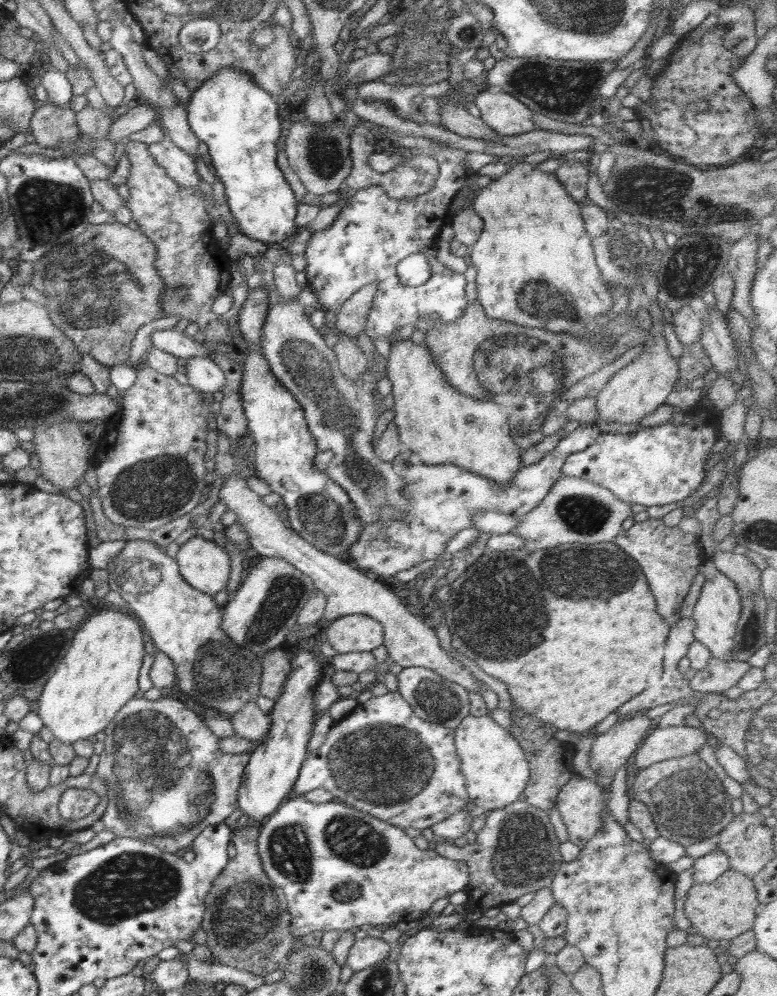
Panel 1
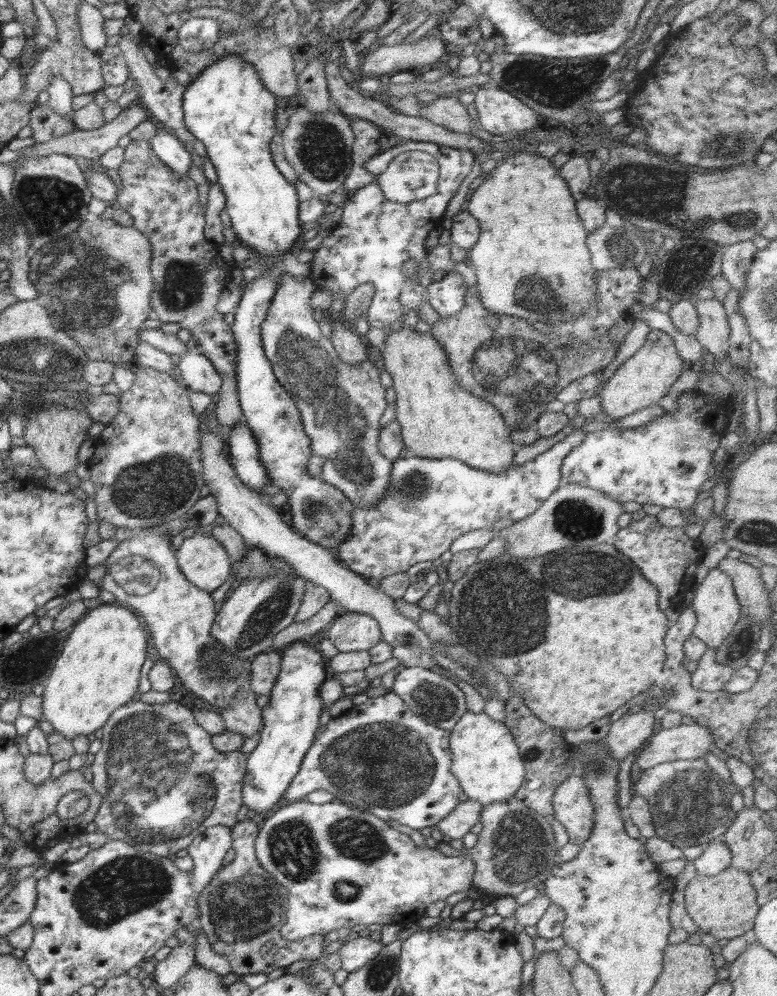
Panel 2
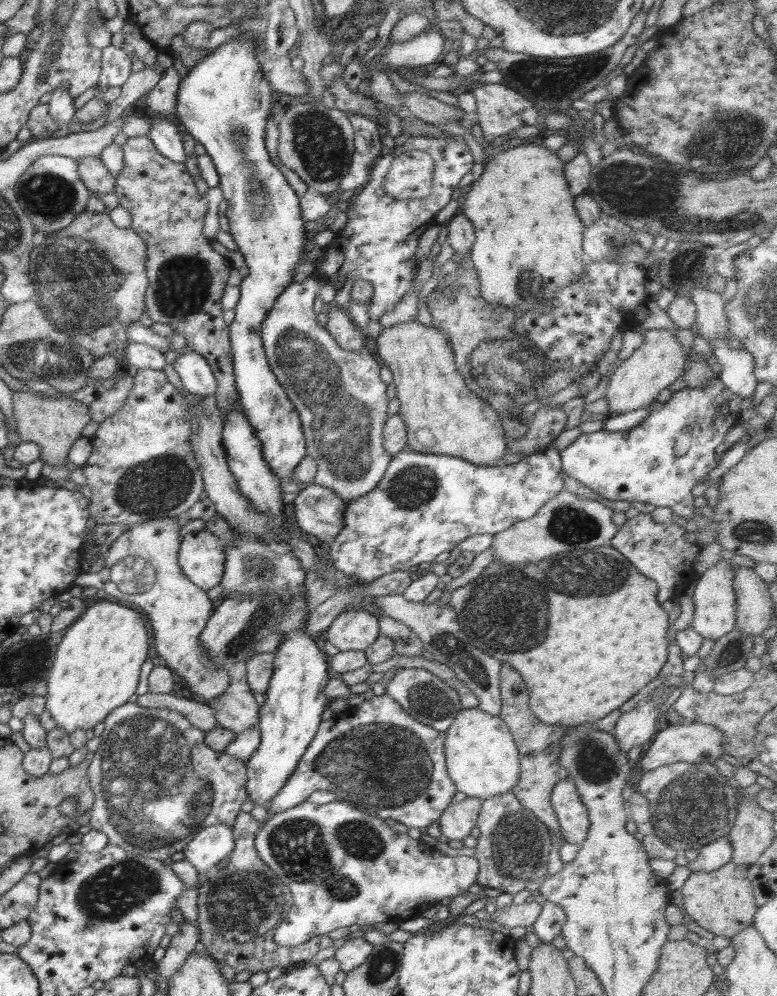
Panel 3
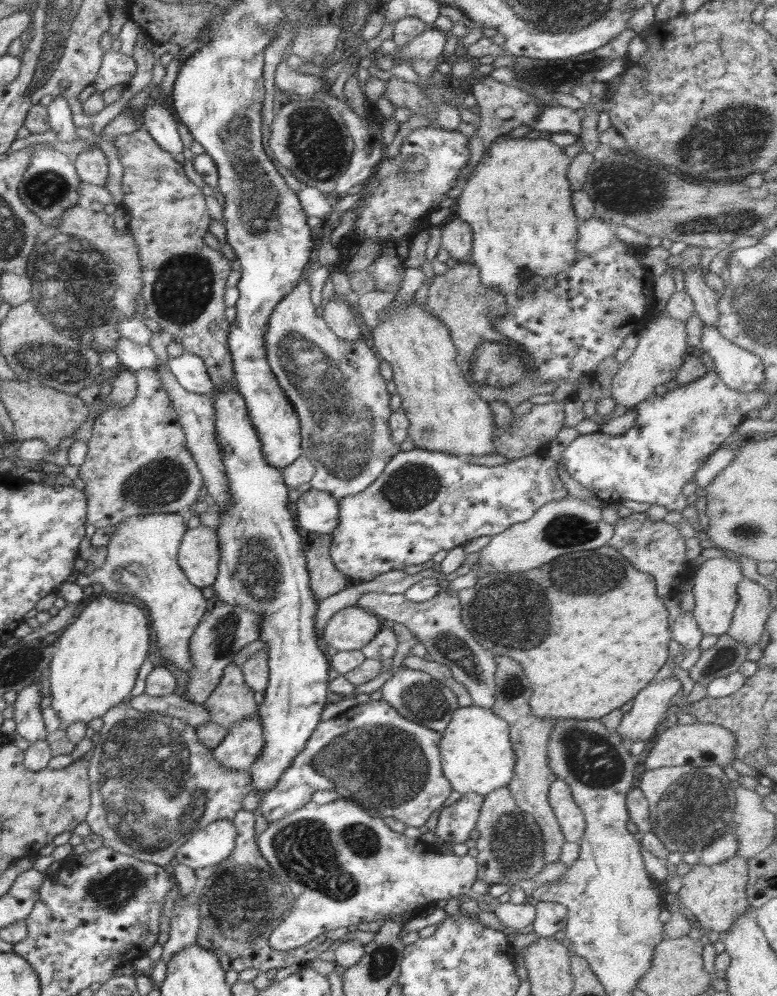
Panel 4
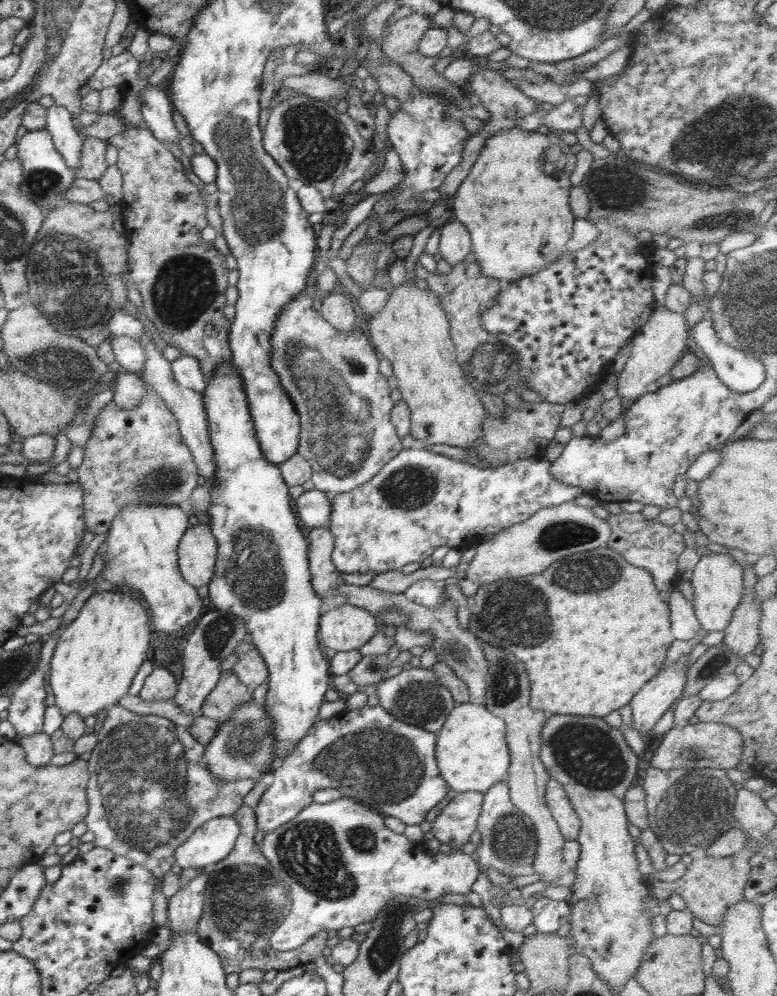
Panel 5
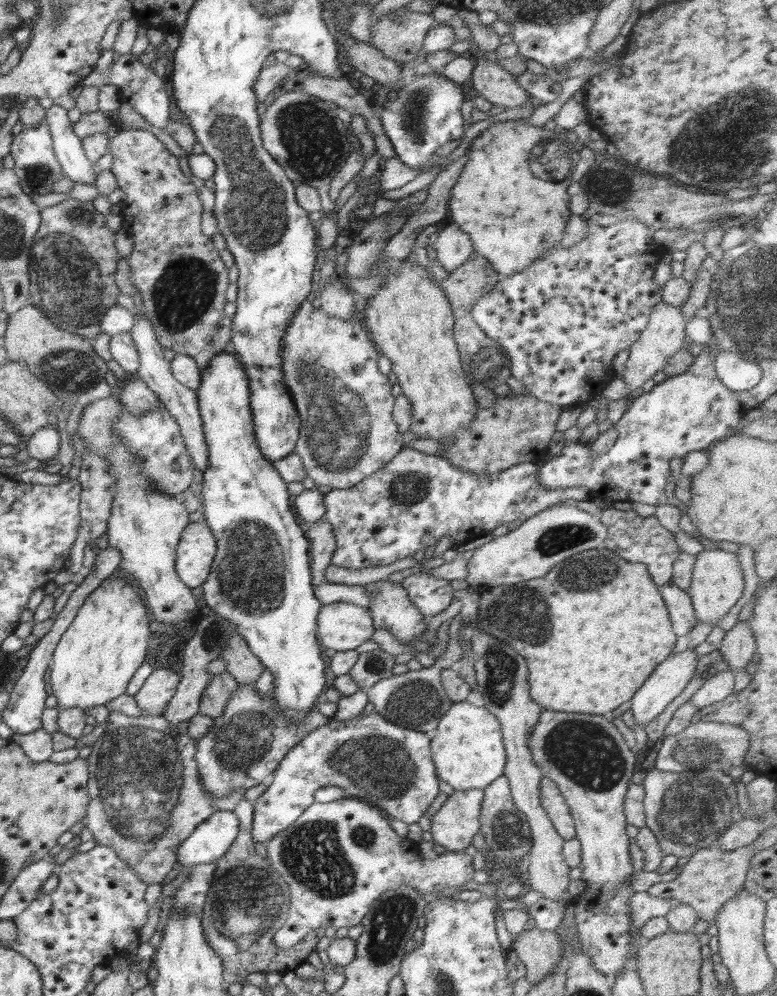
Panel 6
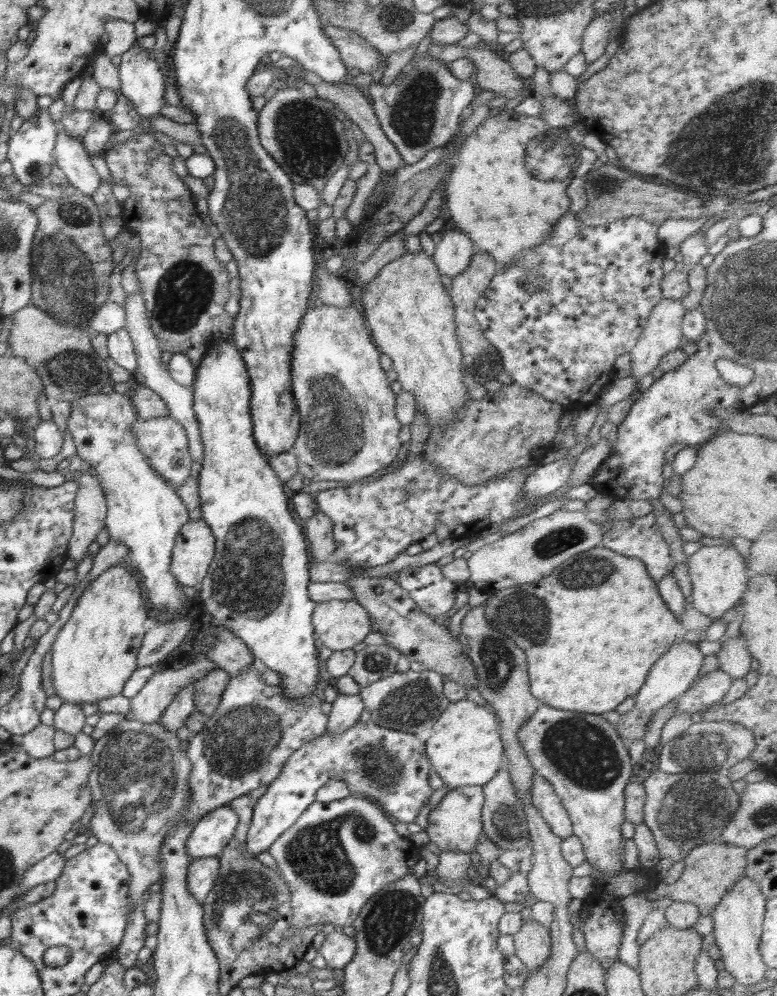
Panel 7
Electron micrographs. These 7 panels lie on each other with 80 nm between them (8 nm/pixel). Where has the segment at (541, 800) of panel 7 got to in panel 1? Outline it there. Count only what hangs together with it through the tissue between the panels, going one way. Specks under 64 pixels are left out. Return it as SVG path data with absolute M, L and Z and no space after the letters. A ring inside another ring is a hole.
M574 774L560 790L555 805L568 829L569 842L580 848L602 828L607 800L595 780Z

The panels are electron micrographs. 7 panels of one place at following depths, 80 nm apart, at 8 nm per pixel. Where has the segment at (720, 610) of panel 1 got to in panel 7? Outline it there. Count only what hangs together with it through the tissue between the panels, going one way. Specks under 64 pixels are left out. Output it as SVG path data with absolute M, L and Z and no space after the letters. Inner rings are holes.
M732 545L704 546L689 556L689 575L692 583L692 604L696 610L713 620L722 617L742 598L750 577L748 564Z

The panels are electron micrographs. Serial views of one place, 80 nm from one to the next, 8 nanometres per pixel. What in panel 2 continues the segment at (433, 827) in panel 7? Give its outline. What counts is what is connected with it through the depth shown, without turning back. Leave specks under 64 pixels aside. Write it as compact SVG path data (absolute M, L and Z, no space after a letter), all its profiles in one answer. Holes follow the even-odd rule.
M474 800L460 802L457 808L449 812L436 826L447 841L462 839L479 822L482 809Z

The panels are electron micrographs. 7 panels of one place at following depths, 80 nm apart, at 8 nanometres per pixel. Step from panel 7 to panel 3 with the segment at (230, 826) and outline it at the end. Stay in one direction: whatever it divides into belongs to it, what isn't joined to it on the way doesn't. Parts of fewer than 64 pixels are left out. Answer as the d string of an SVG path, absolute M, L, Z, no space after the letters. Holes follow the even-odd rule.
M216 824L204 828L181 851L184 859L196 868L199 876L199 889L209 885L209 872L215 869L234 850L233 831L226 824Z

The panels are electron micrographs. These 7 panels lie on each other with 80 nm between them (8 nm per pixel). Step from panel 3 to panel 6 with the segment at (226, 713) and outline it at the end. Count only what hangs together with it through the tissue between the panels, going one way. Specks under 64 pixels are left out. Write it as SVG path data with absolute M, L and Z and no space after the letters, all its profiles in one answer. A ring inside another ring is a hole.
M227 670L215 674L202 693L199 712L210 718L219 717L224 712L230 695L238 687L239 683Z

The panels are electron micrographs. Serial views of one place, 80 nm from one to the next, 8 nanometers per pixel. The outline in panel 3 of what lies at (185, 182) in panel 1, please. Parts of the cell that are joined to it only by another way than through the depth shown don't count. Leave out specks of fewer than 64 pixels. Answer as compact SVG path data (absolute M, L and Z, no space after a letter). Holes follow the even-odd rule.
M148 113L150 130L147 137L154 143L156 150L162 156L175 163L186 162L188 156L184 153L181 127L169 118L158 113Z

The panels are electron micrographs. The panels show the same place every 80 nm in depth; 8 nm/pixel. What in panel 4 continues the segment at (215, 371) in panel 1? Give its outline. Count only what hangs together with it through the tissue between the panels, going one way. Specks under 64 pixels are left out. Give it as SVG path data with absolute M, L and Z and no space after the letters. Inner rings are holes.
M185 352L178 358L170 358L167 366L186 390L198 394L212 394L216 385L210 380L204 360L200 357Z

